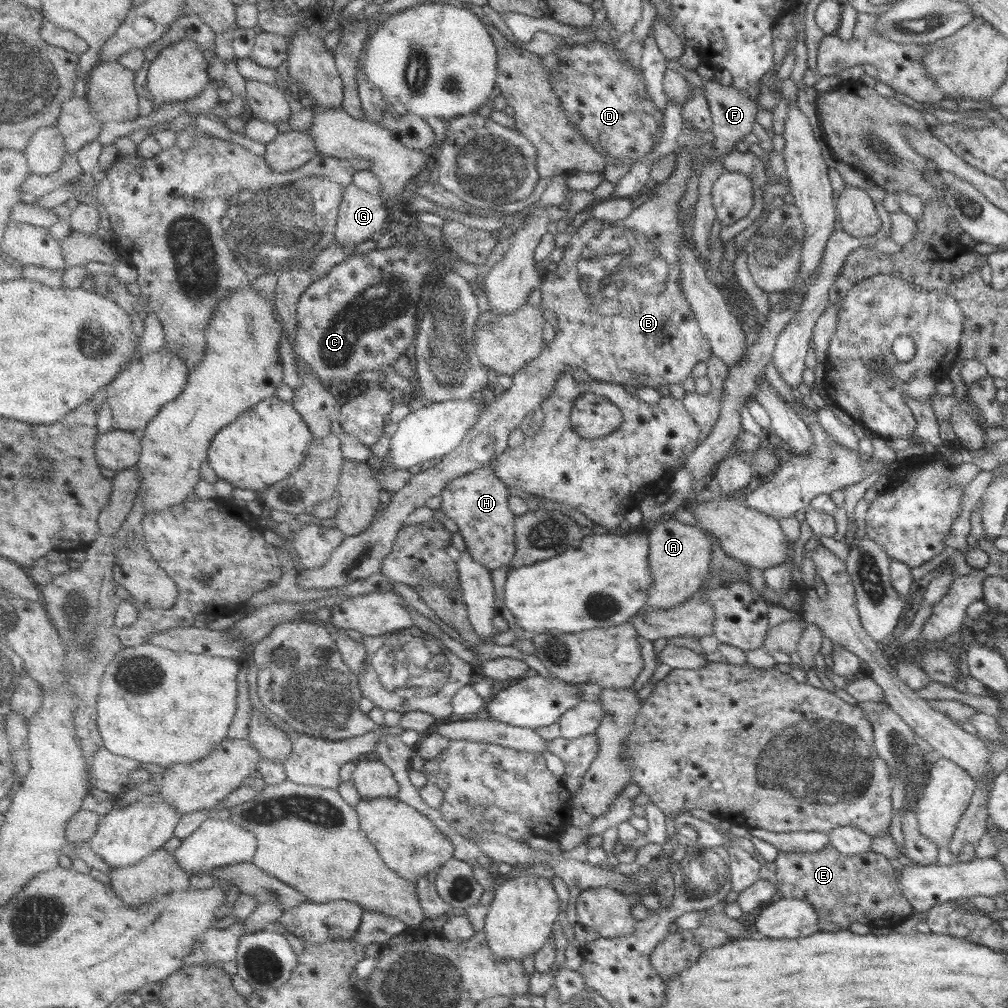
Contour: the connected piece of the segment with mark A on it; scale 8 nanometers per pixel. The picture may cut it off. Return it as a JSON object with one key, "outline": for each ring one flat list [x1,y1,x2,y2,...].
{"outline":[[666,516,648,535,651,544,650,564,654,574,654,585,648,593,649,606,669,609,692,600,703,590,704,580,712,570,711,540,699,525,690,526,672,516]]}

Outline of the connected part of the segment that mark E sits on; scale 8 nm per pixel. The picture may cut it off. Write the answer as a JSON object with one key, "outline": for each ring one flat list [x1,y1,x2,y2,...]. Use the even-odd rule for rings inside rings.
{"outline":[[828,844,816,852,778,852,774,864,776,874,769,880,783,897,806,900,817,912,818,931,841,931,851,923,887,925,902,924,914,908,897,883,900,871,888,859,872,850,863,855,846,856]]}

